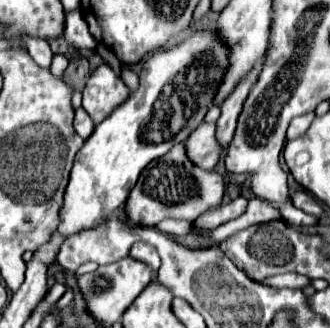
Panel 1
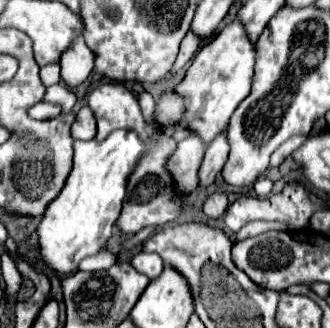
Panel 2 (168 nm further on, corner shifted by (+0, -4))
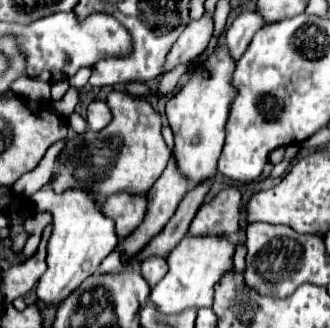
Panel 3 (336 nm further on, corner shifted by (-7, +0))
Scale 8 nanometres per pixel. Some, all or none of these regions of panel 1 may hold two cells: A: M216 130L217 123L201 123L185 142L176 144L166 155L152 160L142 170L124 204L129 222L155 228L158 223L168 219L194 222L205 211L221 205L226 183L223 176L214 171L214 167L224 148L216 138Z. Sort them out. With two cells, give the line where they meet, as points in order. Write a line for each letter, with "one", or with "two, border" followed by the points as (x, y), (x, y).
A: two, border (185, 142), (187, 157), (201, 168), (213, 170)

